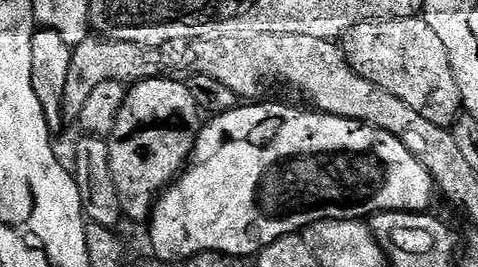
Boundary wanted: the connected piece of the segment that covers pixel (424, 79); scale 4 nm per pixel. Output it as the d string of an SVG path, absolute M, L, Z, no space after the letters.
M421 16L355 24L355 28L341 35L339 49L347 64L358 76L375 84L375 88L383 88L383 92L395 96L395 100L401 100L403 104L407 104L407 108L411 108L413 115L427 120L431 125L452 127L451 124L456 120L457 113L459 115L462 113L459 88L456 87L455 78L447 62L447 54L439 39L435 37L435 33L431 32L431 28Z

